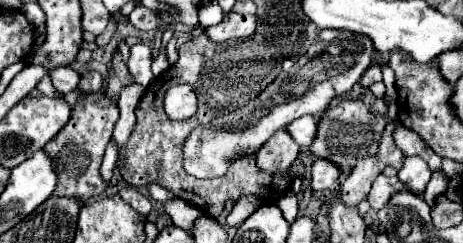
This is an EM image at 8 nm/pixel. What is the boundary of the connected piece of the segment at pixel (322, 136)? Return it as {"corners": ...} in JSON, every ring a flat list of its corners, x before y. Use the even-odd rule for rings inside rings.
{"corners":[[340,98,336,106,334,104,328,106,328,110,322,116,314,118,318,120,318,128,316,128,316,138,310,144,310,154,334,162,340,168,340,172,350,174,358,160,378,154,378,144,386,128,386,118,384,114,370,110,362,100]]}

